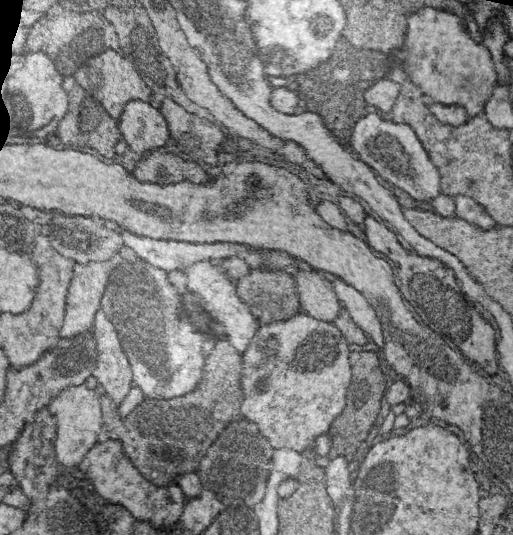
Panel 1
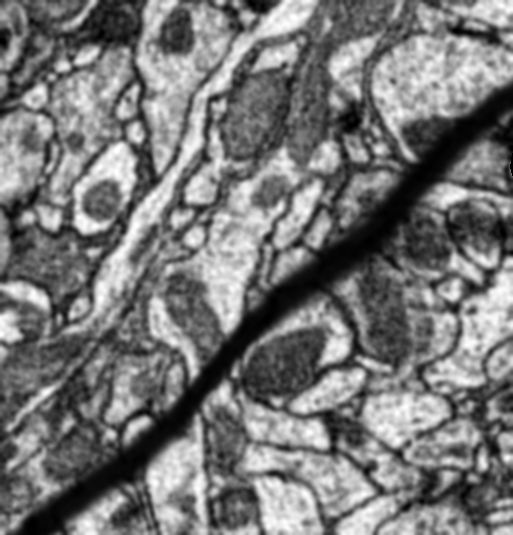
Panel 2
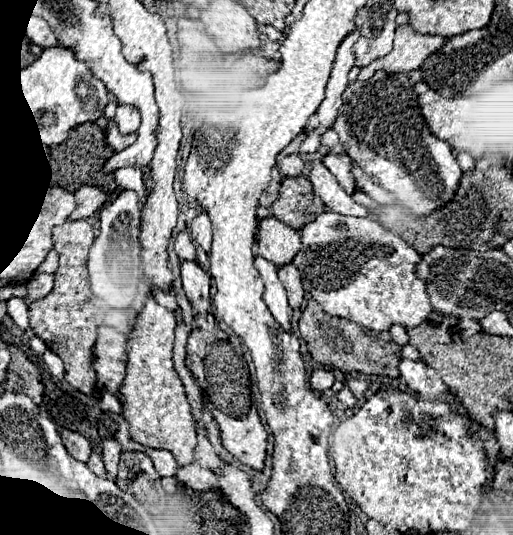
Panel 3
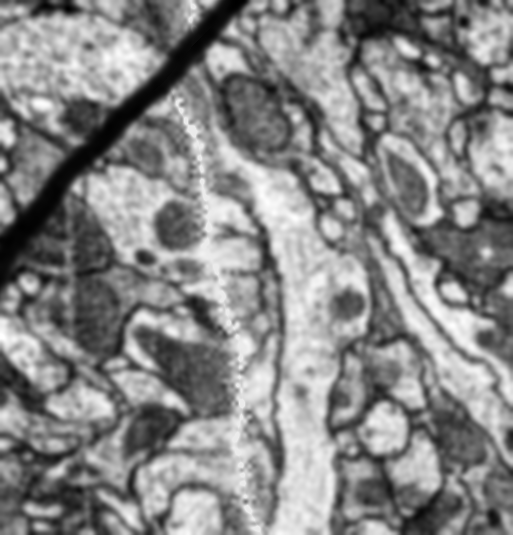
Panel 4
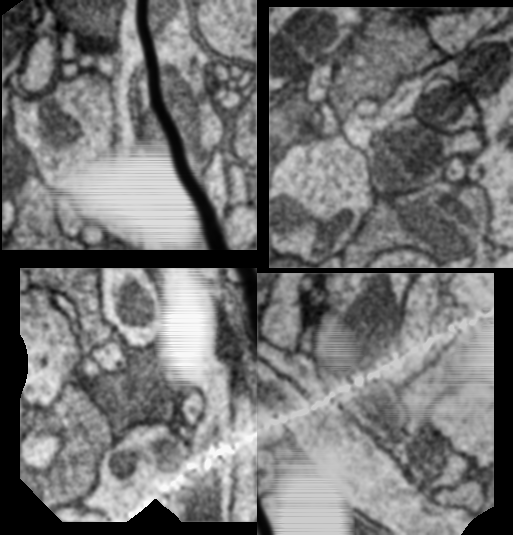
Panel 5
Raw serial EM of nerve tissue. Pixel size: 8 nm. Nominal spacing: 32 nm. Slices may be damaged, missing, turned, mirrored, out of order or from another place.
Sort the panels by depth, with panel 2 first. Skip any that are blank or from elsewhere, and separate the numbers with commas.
2, 5, 1, 4, 3

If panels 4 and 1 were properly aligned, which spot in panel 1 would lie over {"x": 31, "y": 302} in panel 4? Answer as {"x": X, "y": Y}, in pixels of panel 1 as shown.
{"x": 170, "y": 477}

